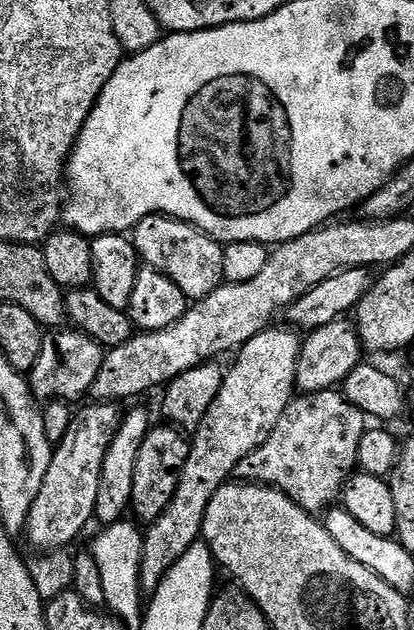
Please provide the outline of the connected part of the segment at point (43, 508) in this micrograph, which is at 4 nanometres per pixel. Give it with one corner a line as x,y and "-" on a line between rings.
89,402
86,408
77,408
73,413
71,427
63,434
63,442
53,449
51,466
47,466
47,478
43,478
43,486
39,489
39,498
35,498
35,506
31,506
31,514
25,523
24,539
29,539
42,553
54,550
65,550
69,543
94,519
99,498
99,478
103,474
103,458
107,458
107,450
115,438
121,425
122,409
113,402

